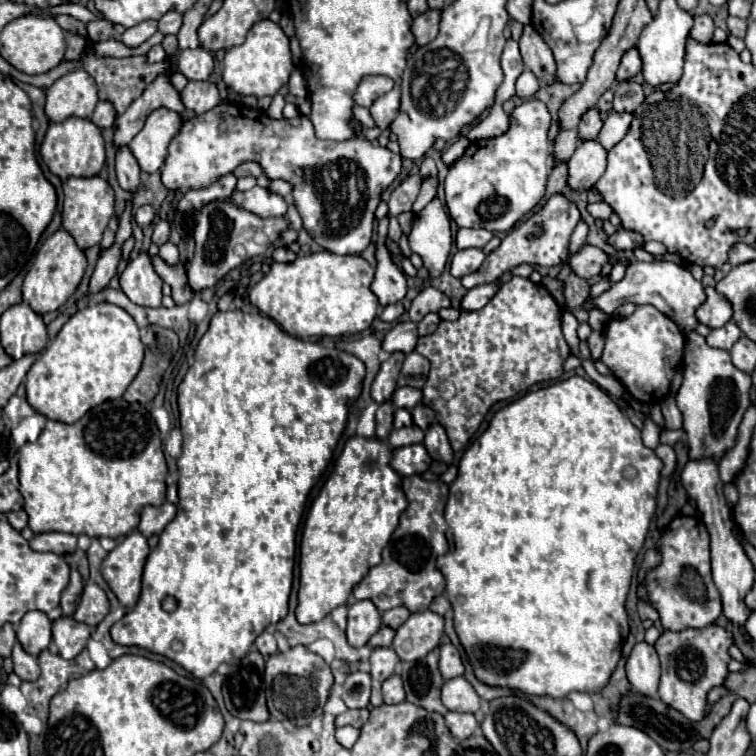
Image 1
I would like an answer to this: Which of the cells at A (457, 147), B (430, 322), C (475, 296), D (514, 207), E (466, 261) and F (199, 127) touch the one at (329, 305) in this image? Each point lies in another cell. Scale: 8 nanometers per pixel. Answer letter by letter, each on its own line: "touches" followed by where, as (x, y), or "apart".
A: apart
B: apart
C: apart
D: apart
E: apart
F: touches (337, 253)

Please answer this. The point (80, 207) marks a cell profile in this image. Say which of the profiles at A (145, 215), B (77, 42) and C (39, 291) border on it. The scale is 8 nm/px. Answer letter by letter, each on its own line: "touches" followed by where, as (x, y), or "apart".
A: apart
B: apart
C: touches (73, 238)

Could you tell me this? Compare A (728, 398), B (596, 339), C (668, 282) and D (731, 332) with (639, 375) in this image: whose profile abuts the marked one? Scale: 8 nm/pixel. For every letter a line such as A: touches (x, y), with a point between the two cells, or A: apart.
A: touches (683, 350)
B: touches (603, 345)
C: touches (663, 314)
D: apart

